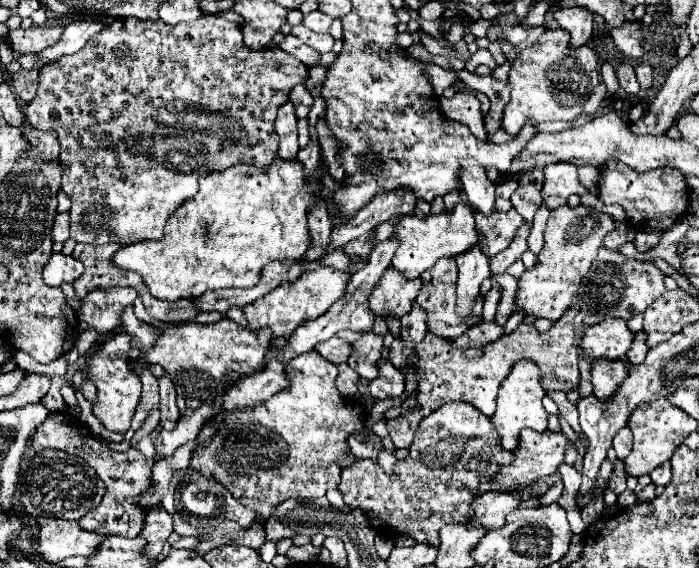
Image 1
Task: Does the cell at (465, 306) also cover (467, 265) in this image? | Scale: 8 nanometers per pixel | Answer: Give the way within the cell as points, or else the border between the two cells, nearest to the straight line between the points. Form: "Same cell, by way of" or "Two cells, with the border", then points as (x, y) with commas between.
Same cell, by way of (464, 295)

